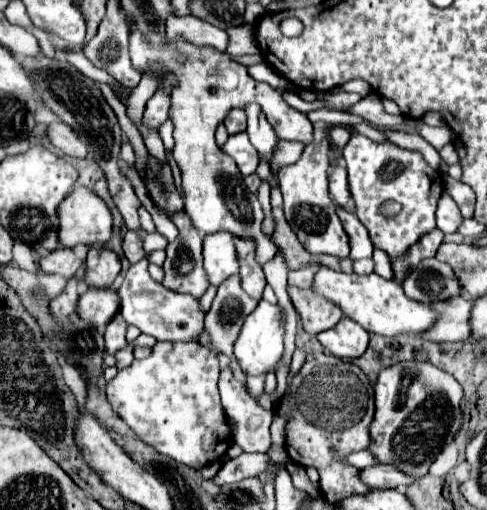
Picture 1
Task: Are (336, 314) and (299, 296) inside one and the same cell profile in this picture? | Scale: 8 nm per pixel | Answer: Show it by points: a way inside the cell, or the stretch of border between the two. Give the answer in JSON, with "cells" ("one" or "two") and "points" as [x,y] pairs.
{"cells":"one","points":[[330,321],[308,310]]}

